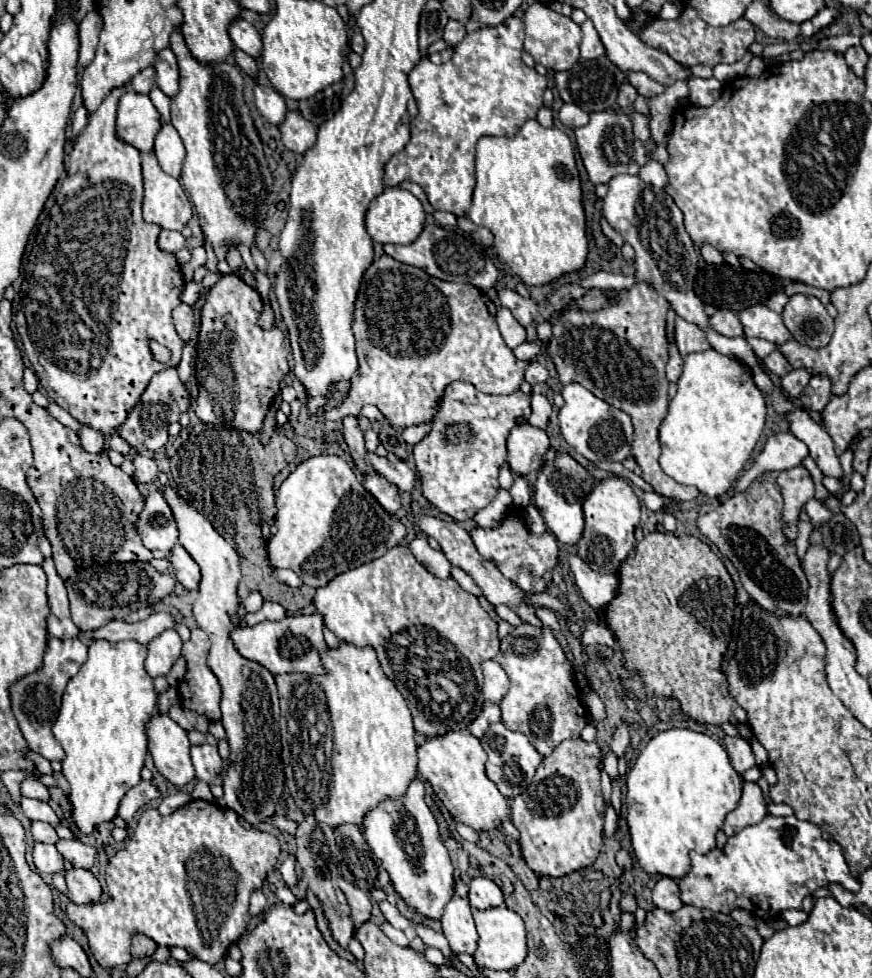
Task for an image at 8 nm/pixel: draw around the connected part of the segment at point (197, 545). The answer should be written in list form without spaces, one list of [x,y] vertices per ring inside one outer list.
[[[165,487],[163,491],[169,507],[173,509],[173,515],[179,525],[179,543],[185,547],[185,551],[195,559],[195,563],[201,567],[201,585],[199,585],[199,597],[193,605],[193,617],[197,625],[209,635],[211,639],[211,651],[207,657],[209,669],[215,673],[215,677],[221,683],[221,713],[223,713],[223,727],[227,731],[227,741],[231,745],[231,757],[229,757],[229,769],[223,779],[223,797],[217,799],[221,807],[237,811],[245,821],[251,825],[257,825],[265,819],[269,819],[273,813],[277,813],[279,797],[285,785],[285,773],[281,771],[281,743],[279,743],[279,697],[277,697],[277,685],[273,681],[273,675],[261,667],[255,661],[249,661],[239,655],[237,647],[231,641],[231,631],[237,627],[235,615],[239,609],[239,595],[237,595],[237,585],[241,579],[241,569],[239,569],[239,555],[237,551],[213,529],[213,525],[199,513],[193,511],[191,507],[185,507],[185,501],[171,489]]]

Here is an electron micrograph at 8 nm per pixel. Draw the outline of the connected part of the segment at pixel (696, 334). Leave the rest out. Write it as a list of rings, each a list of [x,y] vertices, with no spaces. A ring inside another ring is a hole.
[[[681,317],[675,319],[675,341],[677,341],[681,357],[685,357],[693,351],[707,351],[711,347],[705,331],[701,327],[697,327],[695,323],[689,323]]]

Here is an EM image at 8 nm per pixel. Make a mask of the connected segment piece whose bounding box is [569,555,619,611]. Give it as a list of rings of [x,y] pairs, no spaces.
[[[577,555],[569,557],[575,585],[591,609],[601,611],[617,595],[617,575],[597,575]]]

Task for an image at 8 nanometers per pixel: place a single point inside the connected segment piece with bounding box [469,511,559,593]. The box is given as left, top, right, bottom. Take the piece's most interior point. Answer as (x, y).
(526, 559)

